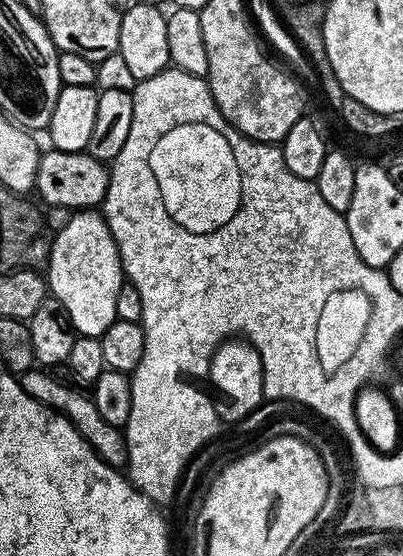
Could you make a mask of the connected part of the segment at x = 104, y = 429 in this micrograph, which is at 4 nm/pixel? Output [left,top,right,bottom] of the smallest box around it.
[21,367,128,471]

